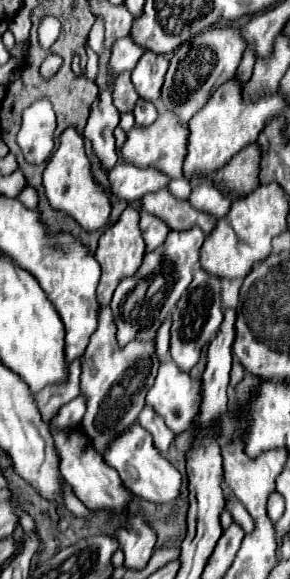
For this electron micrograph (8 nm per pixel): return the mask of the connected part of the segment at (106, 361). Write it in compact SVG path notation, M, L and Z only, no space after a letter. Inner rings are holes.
M109 307L102 308L101 313L99 312L98 327L90 337L90 345L86 347L82 357L82 379L80 379L82 395L88 397L88 409L80 423L80 429L100 453L116 435L120 435L128 425L132 425L138 419L138 413L144 409L144 397L148 389L154 385L158 367L160 367L160 361L154 351L154 341L134 341L134 343L128 343L126 347L118 347L112 311Z

